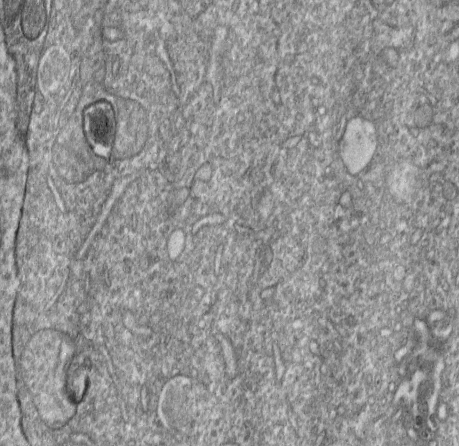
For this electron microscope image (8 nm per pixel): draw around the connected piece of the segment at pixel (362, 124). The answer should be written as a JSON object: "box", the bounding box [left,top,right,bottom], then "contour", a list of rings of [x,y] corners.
{"box":[339,115,378,175],"contour":[[[361,115],[351,118],[339,144],[340,156],[352,175],[360,175],[372,162],[378,148],[377,119],[368,121]]]}

